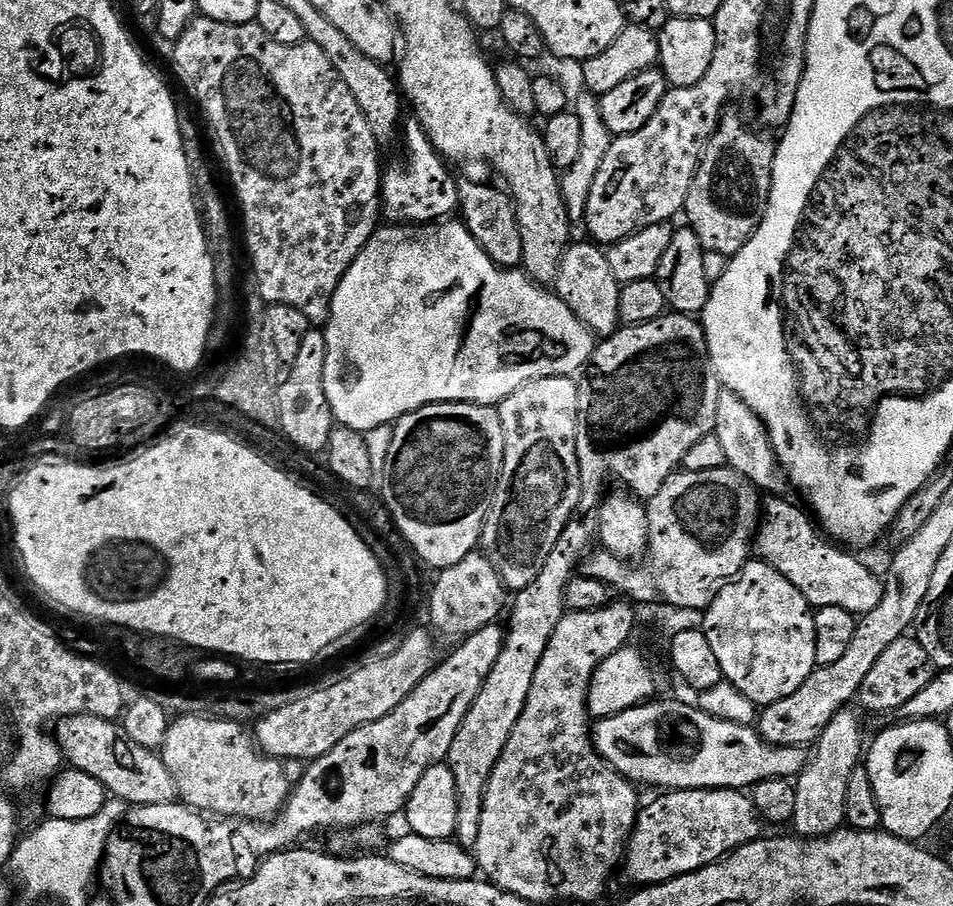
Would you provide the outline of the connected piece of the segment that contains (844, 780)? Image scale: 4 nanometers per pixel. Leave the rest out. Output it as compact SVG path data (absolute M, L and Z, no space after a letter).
M852 710L834 714L826 730L822 730L822 734L814 741L814 751L811 753L808 768L794 780L796 803L791 827L797 837L829 836L831 832L841 831L845 827L846 786L850 786L852 771L861 767L865 752L866 740L860 737L859 718Z

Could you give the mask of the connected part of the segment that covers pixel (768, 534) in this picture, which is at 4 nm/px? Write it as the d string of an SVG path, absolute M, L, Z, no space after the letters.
M772 494L763 501L762 519L754 537L754 548L759 559L778 570L778 574L793 584L813 609L842 606L842 610L857 618L870 614L878 602L882 602L884 580L876 577L856 557L859 555L829 539L807 511L804 513L798 505L784 499L788 498Z

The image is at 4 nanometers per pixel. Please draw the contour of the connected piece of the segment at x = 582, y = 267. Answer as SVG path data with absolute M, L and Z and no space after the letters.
M569 243L560 265L556 271L554 291L574 315L590 329L597 338L613 336L621 327L618 318L618 294L622 285L610 270L607 251L595 243L588 244Z

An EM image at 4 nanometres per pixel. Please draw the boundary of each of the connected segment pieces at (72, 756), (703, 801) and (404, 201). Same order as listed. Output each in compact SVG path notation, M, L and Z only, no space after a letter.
M68 716L65 720L55 721L54 739L64 753L65 761L75 771L90 774L90 778L98 778L109 797L124 799L129 806L166 806L177 803L174 778L170 778L170 770L166 770L163 755L146 746L138 746L138 742L134 742L134 738L130 738L130 734L126 734L124 727L116 720L103 720L97 716Z
M703 788L702 790L668 790L657 800L643 805L636 815L636 825L632 837L628 840L626 859L622 864L622 873L632 886L664 884L679 876L690 874L694 870L702 870L734 850L746 846L750 842L761 839L762 821L754 806L751 795L730 788Z
M414 118L402 128L404 164L385 167L380 182L382 216L394 224L434 224L443 222L460 207L460 184L452 177L449 161L430 142L426 130Z

